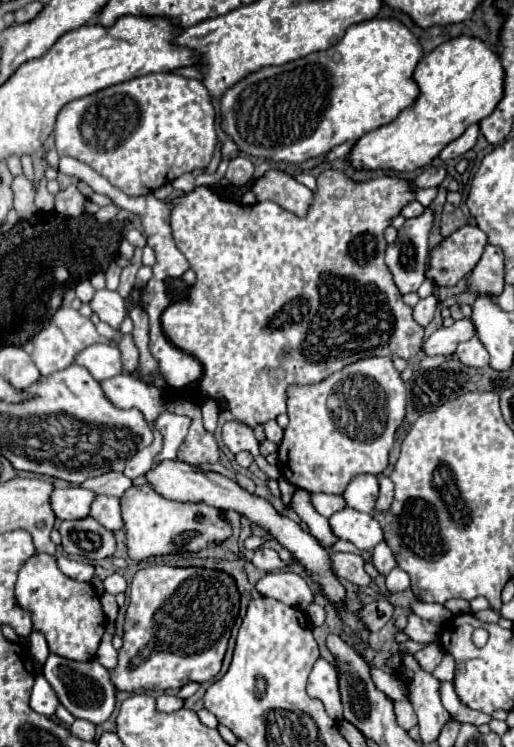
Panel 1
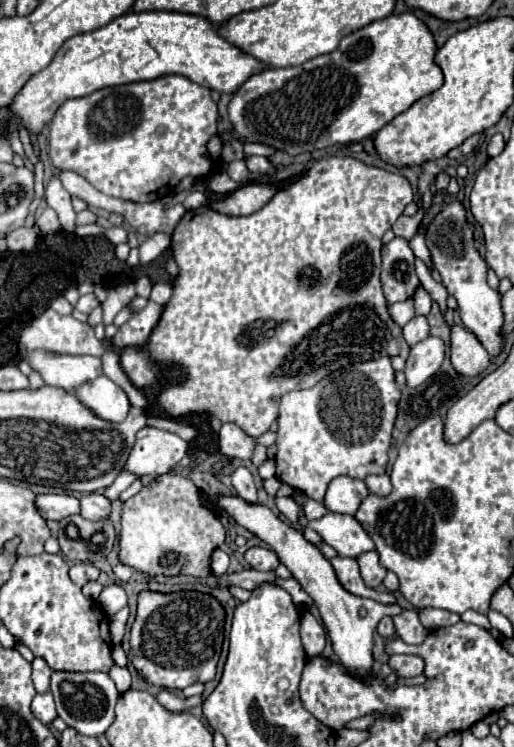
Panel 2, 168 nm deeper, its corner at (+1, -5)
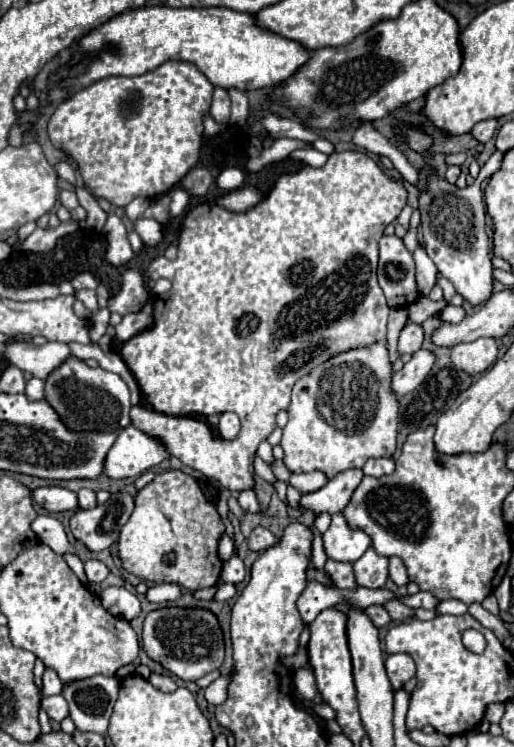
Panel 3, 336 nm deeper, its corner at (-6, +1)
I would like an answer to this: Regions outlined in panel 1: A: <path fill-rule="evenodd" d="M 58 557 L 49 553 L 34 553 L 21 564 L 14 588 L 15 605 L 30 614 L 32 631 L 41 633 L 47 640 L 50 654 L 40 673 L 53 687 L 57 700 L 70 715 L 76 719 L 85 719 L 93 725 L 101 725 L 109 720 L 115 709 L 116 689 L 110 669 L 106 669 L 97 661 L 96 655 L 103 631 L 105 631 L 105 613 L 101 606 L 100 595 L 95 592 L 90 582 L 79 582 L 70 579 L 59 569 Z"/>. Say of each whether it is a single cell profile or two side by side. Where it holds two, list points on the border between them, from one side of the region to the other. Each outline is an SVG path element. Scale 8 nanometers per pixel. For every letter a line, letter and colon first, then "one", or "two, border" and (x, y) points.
A: two, border (50, 654), (58, 654), (77, 661), (87, 661), (93, 657), (95, 658)

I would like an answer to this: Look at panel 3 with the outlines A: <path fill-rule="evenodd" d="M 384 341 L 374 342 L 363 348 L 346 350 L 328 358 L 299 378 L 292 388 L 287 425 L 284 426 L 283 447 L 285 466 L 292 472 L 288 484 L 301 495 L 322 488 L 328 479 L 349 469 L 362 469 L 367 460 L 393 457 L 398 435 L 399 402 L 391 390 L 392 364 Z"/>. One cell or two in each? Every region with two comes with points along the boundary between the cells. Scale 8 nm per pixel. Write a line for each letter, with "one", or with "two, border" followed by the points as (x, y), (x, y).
A: two, border (292, 473), (319, 469), (327, 479)

